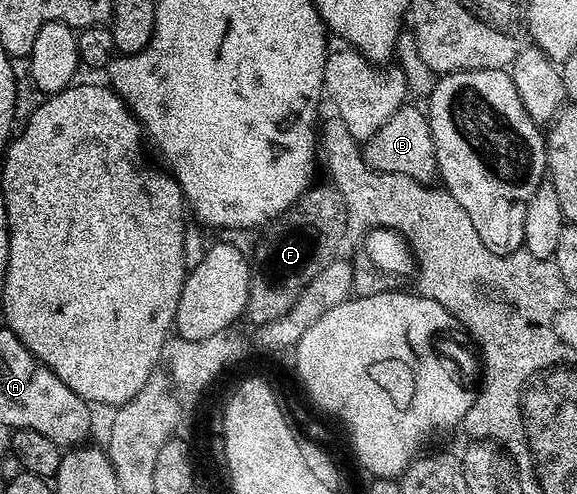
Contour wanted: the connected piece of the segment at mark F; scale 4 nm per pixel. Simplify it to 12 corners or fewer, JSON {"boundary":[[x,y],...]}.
{"boundary":[[310,185],[251,250],[244,317],[279,320],[338,257],[347,212]]}

